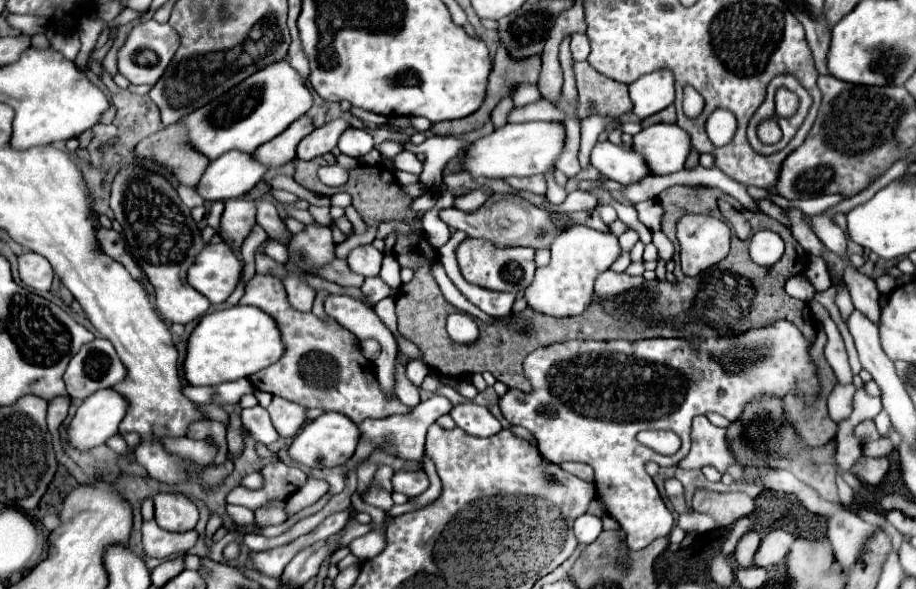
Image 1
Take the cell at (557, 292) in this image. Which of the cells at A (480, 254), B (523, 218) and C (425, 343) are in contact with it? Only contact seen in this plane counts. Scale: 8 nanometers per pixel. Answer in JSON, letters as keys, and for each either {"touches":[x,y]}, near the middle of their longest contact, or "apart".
{"A":{"touches":[532,280]},"B":{"touches":[555,238]},"C":{"touches":[562,316]}}

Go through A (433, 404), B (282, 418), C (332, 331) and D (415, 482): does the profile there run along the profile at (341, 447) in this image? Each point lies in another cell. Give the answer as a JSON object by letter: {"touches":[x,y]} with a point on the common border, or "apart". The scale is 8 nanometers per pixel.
{"A":{"touches":[358,431]},"B":{"touches":[300,429]},"C":{"touches":[342,414]},"D":"apart"}

